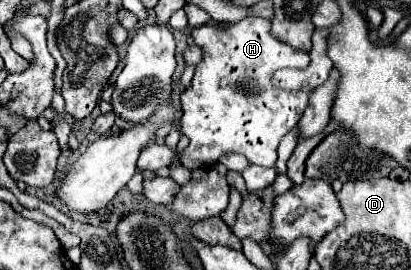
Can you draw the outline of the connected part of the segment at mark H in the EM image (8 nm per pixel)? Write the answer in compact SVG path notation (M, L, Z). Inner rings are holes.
M245 17L231 27L207 23L193 29L191 35L203 55L195 65L191 87L181 93L181 131L191 139L189 147L181 153L181 165L187 169L211 167L223 153L233 151L245 155L253 165L273 167L277 145L297 125L299 115L303 115L309 91L279 91L271 85L271 77L283 67L305 69L309 53L279 43L271 35L271 21L261 17Z

